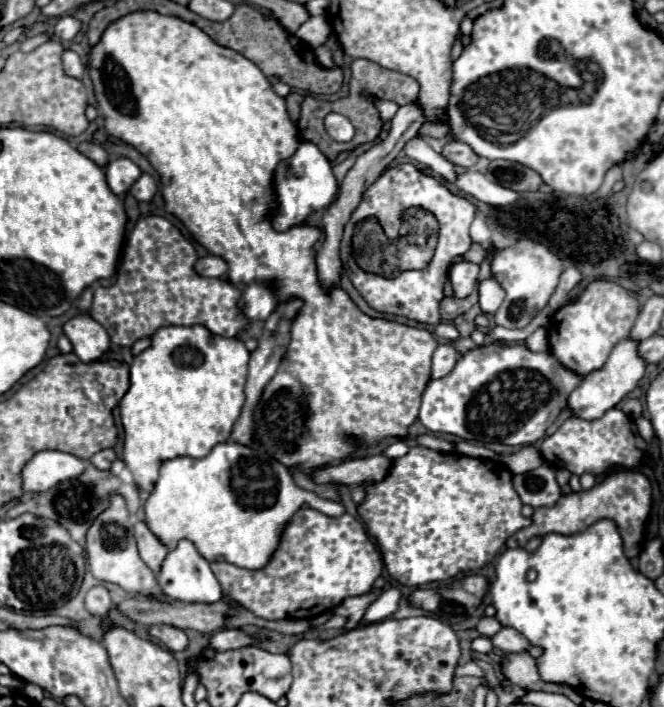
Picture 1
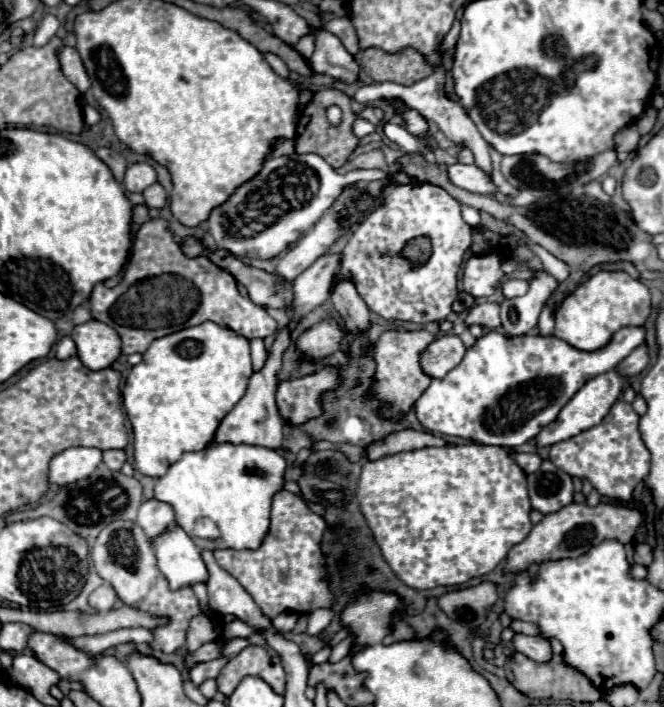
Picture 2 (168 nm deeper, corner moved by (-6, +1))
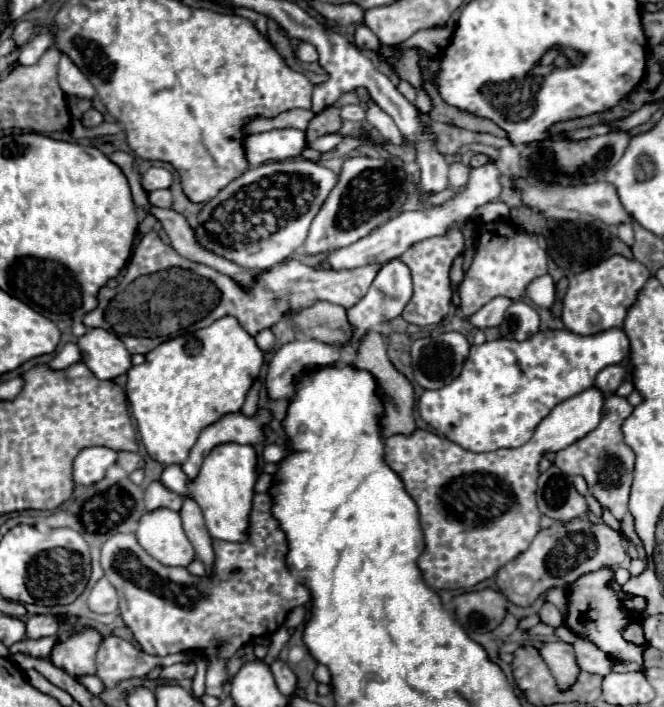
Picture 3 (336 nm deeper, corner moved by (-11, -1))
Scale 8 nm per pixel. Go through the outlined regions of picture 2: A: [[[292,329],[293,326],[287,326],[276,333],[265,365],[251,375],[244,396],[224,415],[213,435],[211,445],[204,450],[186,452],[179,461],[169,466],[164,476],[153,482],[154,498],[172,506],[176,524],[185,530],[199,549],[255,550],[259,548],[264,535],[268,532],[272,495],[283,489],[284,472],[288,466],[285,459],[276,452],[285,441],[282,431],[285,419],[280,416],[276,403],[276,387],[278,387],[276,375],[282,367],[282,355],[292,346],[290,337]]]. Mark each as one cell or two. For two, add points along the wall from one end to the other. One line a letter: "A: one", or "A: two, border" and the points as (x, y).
A: two, border (212, 443), (247, 443), (262, 445), (275, 450)

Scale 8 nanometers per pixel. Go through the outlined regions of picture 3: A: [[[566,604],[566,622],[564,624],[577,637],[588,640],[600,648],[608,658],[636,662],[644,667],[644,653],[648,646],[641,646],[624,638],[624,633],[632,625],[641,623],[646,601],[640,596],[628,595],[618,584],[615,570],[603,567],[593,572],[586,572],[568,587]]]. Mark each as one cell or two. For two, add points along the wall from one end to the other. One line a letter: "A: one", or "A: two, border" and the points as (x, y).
A: one

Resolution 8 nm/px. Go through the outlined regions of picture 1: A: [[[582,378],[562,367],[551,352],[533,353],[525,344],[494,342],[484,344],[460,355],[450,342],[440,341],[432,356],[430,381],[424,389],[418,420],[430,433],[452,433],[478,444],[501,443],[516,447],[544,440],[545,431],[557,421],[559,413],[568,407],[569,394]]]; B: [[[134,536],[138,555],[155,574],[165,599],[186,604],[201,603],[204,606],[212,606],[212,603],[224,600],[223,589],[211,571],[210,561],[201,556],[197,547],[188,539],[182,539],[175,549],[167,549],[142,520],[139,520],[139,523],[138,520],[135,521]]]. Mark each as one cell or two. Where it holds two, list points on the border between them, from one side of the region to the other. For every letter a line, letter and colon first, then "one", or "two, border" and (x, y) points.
A: two, border (460, 355), (455, 365), (447, 374), (430, 380)
B: two, border (170, 550), (164, 557), (157, 576)

